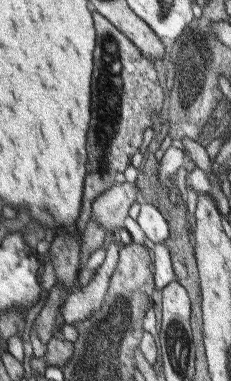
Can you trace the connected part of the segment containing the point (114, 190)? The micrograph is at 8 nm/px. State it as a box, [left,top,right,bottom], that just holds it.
[91,183,139,230]

